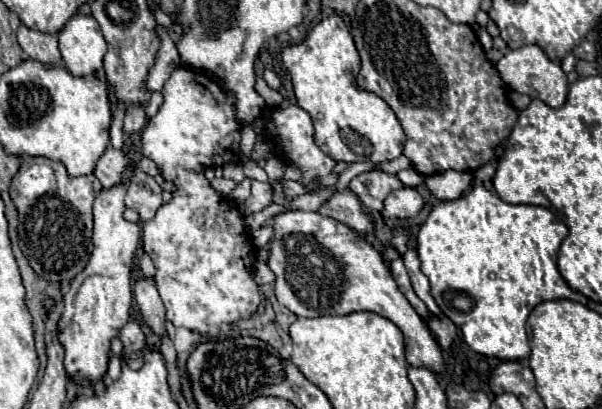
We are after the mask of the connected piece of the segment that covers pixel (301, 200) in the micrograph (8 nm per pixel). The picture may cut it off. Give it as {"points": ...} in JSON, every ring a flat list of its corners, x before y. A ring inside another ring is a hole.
{"points":[[320,189,316,193,304,193,304,195,298,195,294,197,288,207,292,209,304,209,304,211,318,211,318,207,332,195,334,189]]}

